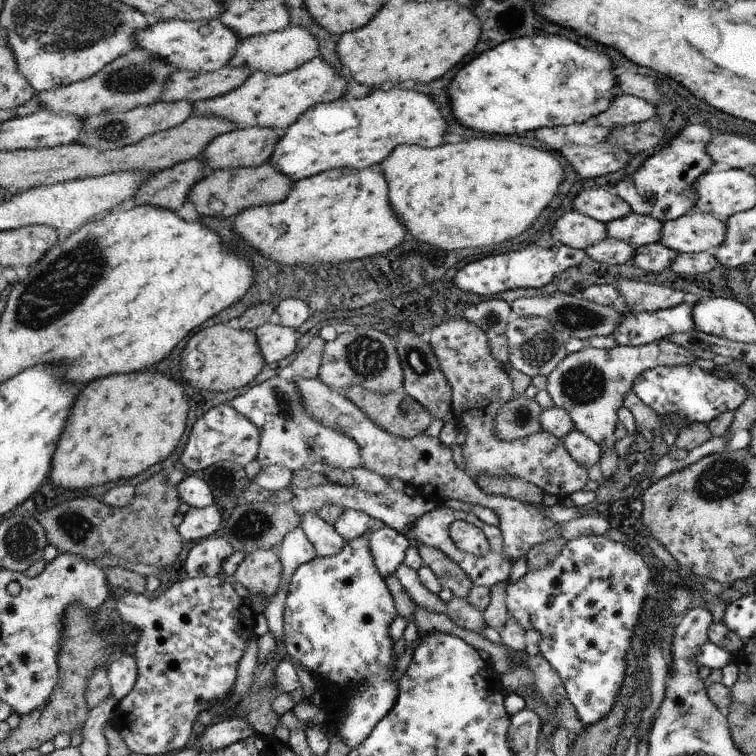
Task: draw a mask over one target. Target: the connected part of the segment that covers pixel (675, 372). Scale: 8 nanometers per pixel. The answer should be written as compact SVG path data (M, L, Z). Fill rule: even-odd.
M698 365L679 367L656 367L644 371L634 381L632 391L641 401L650 405L657 413L669 416L669 424L662 432L663 440L674 446L674 442L684 423L701 422L709 424L719 414L736 411L748 398L744 386L732 379L719 379Z

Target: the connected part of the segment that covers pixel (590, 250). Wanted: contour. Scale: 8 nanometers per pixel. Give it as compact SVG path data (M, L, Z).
M612 237L603 238L592 246L584 249L586 257L605 265L616 266L626 264L635 255L636 248L632 244L616 240Z

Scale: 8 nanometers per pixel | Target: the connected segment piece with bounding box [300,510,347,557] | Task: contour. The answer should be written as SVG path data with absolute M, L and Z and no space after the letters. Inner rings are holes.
M309 510L303 514L300 526L318 557L335 555L346 546L347 540L338 534L333 525L323 521L316 510Z

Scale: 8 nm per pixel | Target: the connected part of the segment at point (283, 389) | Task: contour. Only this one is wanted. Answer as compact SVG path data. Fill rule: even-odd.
M276 376L238 394L229 404L243 414L260 431L260 442L256 462L264 468L282 465L296 472L308 469L322 473L326 469L345 471L361 466L360 447L346 434L332 430L314 420L304 410L292 380Z

